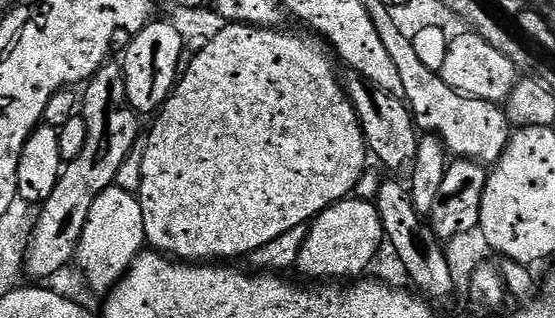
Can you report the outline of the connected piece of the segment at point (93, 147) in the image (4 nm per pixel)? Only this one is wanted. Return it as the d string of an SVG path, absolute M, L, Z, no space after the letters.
M104 65L85 83L80 94L80 117L86 122L88 140L84 140L80 156L63 165L62 175L56 180L56 189L46 202L41 203L39 210L42 211L39 214L37 211L28 234L24 274L30 280L46 280L60 268L75 261L84 224L88 224L96 196L119 181L118 173L126 157L134 150L140 115L128 100L128 88L124 84L121 65Z

